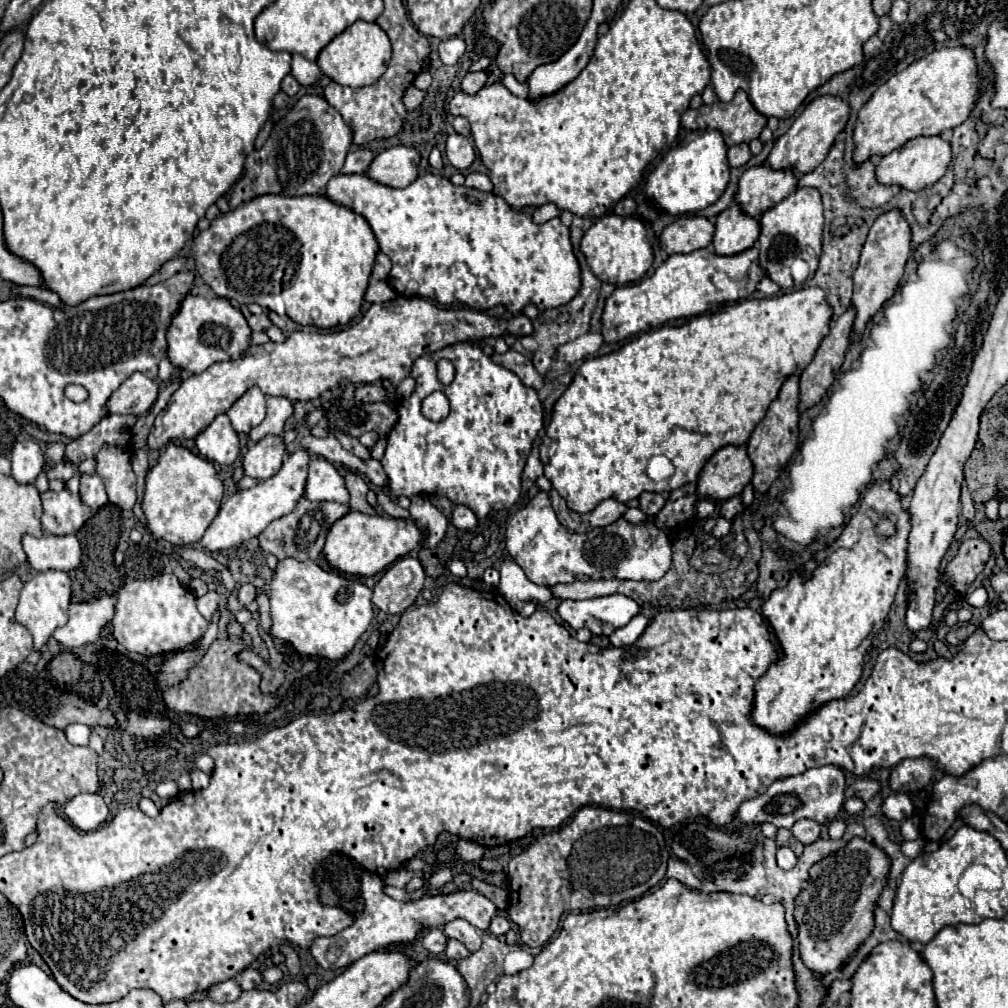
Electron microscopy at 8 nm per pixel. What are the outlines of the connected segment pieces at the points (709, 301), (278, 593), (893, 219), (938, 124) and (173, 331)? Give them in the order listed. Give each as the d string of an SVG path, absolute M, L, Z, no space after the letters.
M756 244L732 256L720 256L712 252L712 248L668 256L668 260L662 262L662 266L650 278L644 278L626 288L618 288L606 300L600 328L604 342L616 342L626 336L658 328L672 320L698 316L712 306L752 296L760 280L768 278L768 272L756 264L756 256L760 256L760 252L756 252Z
M282 560L276 566L270 584L274 620L270 634L290 642L300 654L340 660L354 648L356 640L372 622L374 608L370 598L372 590L362 582L334 570L324 570L312 560Z
M892 208L884 214L880 214L876 218L876 222L872 224L868 238L862 246L860 252L860 262L858 268L854 270L854 296L852 296L852 306L856 308L856 320L854 320L854 332L852 332L852 340L860 340L862 330L866 326L866 322L884 306L886 300L890 300L890 296L894 294L894 288L898 286L902 274L904 274L904 264L910 256L910 224L904 218L900 208Z
M940 48L912 62L906 70L902 70L900 74L894 74L888 82L884 82L860 110L856 130L854 130L854 142L856 142L854 160L860 164L872 158L874 154L886 156L916 136L938 136L944 130L952 130L960 126L974 110L974 104L980 96L980 84L982 84L982 78L978 74L972 48Z
M188 294L168 330L168 358L176 368L202 374L214 362L236 360L250 346L250 336L252 330L248 328L244 314L240 308L232 306L228 298L202 298Z

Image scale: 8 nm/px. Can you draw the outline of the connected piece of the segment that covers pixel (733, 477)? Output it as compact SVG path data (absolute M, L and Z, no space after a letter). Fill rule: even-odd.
M724 446L704 466L698 478L698 496L714 498L716 502L728 500L744 490L752 480L752 462L748 460L746 446Z

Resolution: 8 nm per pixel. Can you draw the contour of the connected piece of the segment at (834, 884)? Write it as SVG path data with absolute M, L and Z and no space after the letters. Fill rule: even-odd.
M854 838L836 854L810 868L810 880L796 898L796 922L802 960L816 974L830 974L848 962L874 928L874 906L886 886L890 858L874 844Z

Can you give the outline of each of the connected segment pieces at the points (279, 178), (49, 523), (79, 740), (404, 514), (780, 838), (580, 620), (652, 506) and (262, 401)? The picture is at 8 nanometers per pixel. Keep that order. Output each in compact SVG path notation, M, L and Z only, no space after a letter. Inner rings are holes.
M306 94L302 104L294 106L282 124L274 126L268 140L260 150L246 156L244 174L230 192L230 208L238 208L256 196L280 194L280 196L306 196L324 192L328 180L340 172L344 158L352 146L352 132L342 116L320 96ZM322 112L332 114L332 122L322 122Z
M66 490L44 492L42 508L42 528L44 532L56 536L76 534L90 518L90 508L82 504L80 494L70 494Z
M72 724L66 728L66 736L72 744L82 744L82 746L88 746L90 742L90 732L92 728L86 726L86 724Z
M378 492L378 504L384 508L384 512L386 512L388 516L410 520L410 512L408 512L408 510L404 510L404 508L400 508L400 506L398 506L398 504L388 496L388 494Z
M780 828L780 830L778 830L778 834L776 834L776 844L778 844L778 846L788 846L788 848L792 848L796 856L800 856L802 850L804 850L804 844L800 844L800 842L792 836L792 832L786 830L786 828Z
M622 594L600 596L590 600L562 600L558 606L560 618L570 628L588 628L596 636L610 636L614 630L628 624L640 606Z
M644 492L640 496L640 510L648 516L656 516L660 512L660 508L666 504L666 498L662 494L654 494L654 492Z
M252 386L244 396L240 396L232 404L226 414L238 434L248 434L266 416L266 398L258 386Z

